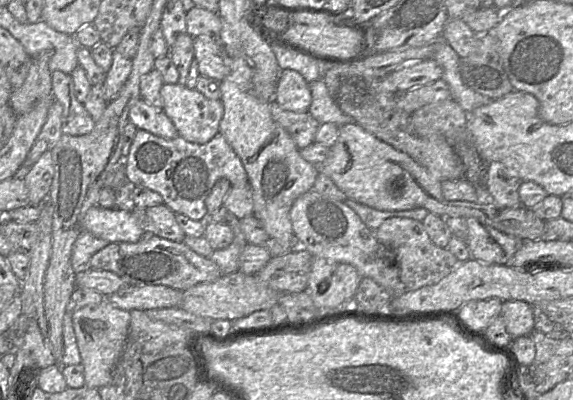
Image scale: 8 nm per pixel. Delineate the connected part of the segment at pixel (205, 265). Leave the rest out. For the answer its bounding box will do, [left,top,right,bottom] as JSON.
[89,232,222,291]

